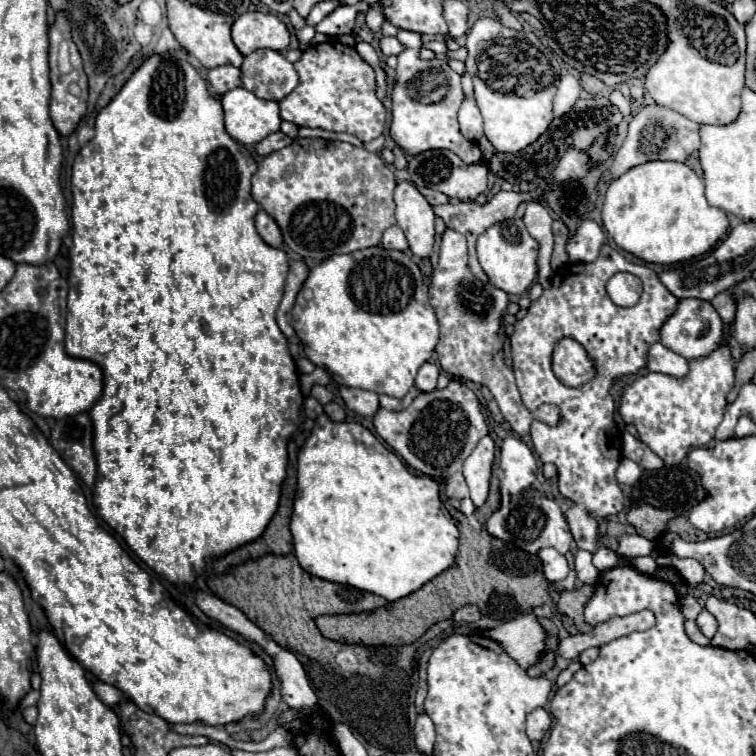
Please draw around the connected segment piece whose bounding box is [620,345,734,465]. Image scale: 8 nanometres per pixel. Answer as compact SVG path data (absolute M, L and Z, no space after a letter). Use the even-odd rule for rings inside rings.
M720 345L712 355L690 361L690 373L682 379L648 373L624 389L620 415L626 423L636 425L638 435L666 465L678 465L690 449L712 443L716 427L726 413L726 395L734 385L732 357L726 345Z

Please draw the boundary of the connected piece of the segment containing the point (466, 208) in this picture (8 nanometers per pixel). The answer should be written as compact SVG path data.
M500 191L500 193L498 193L492 201L488 201L486 205L478 205L478 203L474 203L474 201L454 201L454 203L446 203L446 205L434 207L434 213L446 223L448 229L454 229L454 231L466 235L466 239L468 239L468 253L470 253L470 269L474 271L474 275L476 275L480 281L488 281L486 275L484 275L484 271L482 271L482 267L480 267L480 263L478 263L478 257L476 257L476 239L478 239L488 227L492 227L494 223L500 223L500 221L504 221L504 219L512 219L514 213L516 213L518 203L530 201L532 197L536 197L536 195L540 195L540 193L542 193L542 191L532 191L532 193L512 193L512 191L508 193L508 191Z

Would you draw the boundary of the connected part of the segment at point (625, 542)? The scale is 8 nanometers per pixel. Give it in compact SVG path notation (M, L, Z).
M624 535L620 539L620 547L618 547L618 555L626 555L626 557L640 557L640 555L652 555L652 551L656 549L656 545L652 541L648 541L646 537L638 537L638 535Z

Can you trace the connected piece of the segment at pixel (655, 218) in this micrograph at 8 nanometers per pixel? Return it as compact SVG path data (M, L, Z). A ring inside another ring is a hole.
M648 161L628 169L624 175L608 185L602 219L608 235L616 241L617 247L644 259L646 263L672 265L688 261L710 251L716 241L728 231L728 217L722 209L710 207L704 197L702 179L684 163L678 161Z

